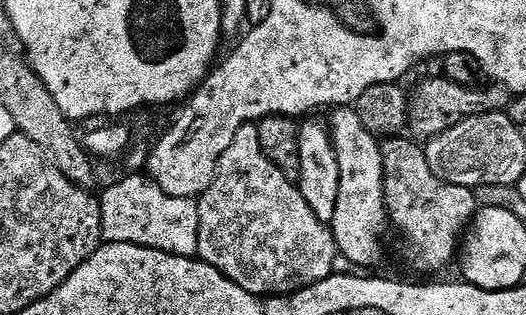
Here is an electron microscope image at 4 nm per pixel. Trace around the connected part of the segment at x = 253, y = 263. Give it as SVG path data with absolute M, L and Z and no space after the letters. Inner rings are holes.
M246 126L239 130L239 134L235 134L235 142L231 142L231 146L229 146L223 154L211 186L196 201L196 205L197 213L199 214L197 256L203 263L210 264L215 270L223 273L228 280L235 282L235 286L247 290L247 294L258 298L288 298L298 292L305 291L307 288L316 288L317 284L334 275L336 268L333 267L336 266L337 260L339 261L339 253L337 251L337 243L333 237L332 227L324 224L319 218L315 218L315 213L311 210L311 206L307 206L307 198L303 198L300 187L298 187L294 181L288 180L288 178L270 162L267 154L263 154L256 127Z

